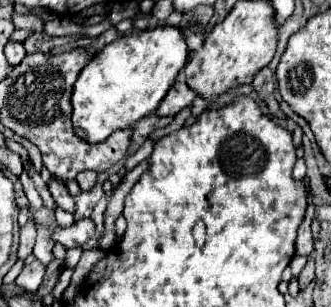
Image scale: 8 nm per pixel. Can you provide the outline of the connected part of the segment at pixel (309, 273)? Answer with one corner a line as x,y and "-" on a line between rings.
310,253
310,255
308,255
308,261
306,261
306,265
304,265
302,273
298,275
300,291
304,291
304,289
310,285
310,281
312,281
312,279
314,279
314,253

